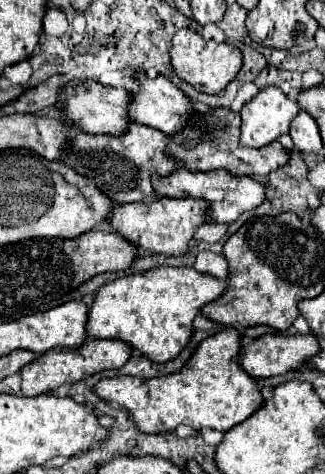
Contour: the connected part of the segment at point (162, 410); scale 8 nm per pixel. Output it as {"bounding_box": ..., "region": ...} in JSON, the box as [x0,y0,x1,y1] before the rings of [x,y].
{"bounding_box":[94,327,264,433],"region":[[[228,327],[204,339],[188,365],[184,365],[178,373],[158,379],[124,375],[102,379],[94,387],[94,393],[108,403],[118,403],[124,407],[142,433],[174,431],[180,423],[190,425],[196,431],[208,427],[226,433],[264,405],[258,379],[246,375],[246,371],[238,367],[238,357],[242,351],[240,339],[240,333],[234,327]]]}

